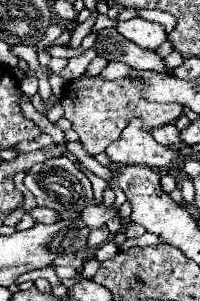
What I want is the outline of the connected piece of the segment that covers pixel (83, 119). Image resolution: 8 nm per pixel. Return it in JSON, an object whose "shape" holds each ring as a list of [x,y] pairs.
{"shape":[[[82,73],[78,79],[70,81],[70,87],[66,89],[62,97],[62,105],[66,111],[66,119],[72,121],[72,129],[80,135],[80,143],[90,155],[96,155],[104,151],[112,141],[116,141],[122,133],[122,129],[128,125],[130,119],[138,117],[142,121],[142,129],[152,131],[156,127],[168,125],[176,121],[182,115],[182,105],[178,103],[152,103],[142,97],[142,79],[134,77],[120,77],[114,81],[88,77],[84,79],[86,73]]]}

